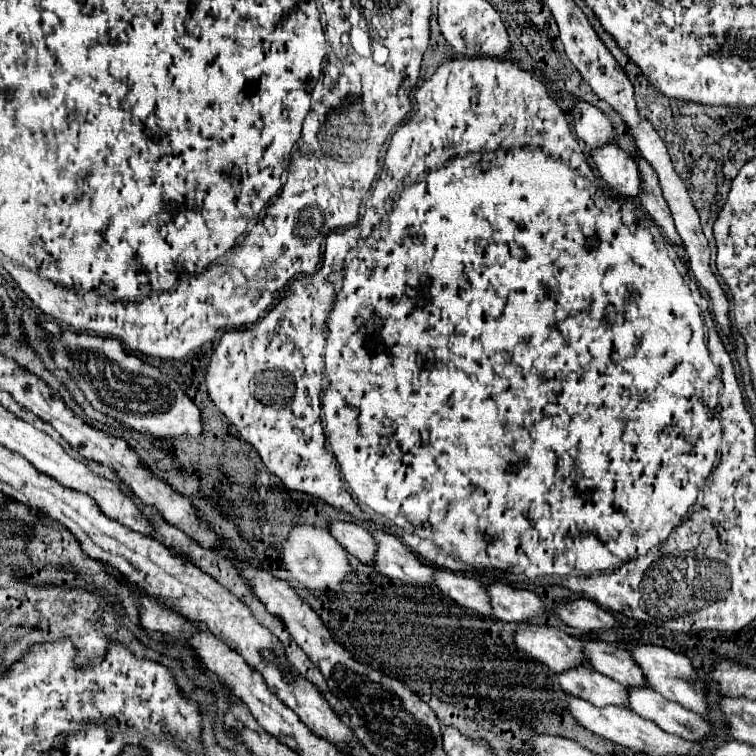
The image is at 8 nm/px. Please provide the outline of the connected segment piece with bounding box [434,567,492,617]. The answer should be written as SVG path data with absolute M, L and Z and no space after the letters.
M436 567L434 581L442 589L442 593L450 595L460 607L472 609L480 617L492 617L492 605L490 605L486 587L476 579Z

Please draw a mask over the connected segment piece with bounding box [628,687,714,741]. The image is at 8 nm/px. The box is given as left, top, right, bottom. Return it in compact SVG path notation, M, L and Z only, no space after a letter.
M650 687L644 689L628 689L630 693L630 709L654 721L666 733L678 735L688 741L706 741L714 733L714 725L706 721L702 715L680 707L674 701L664 699L660 693L652 691Z

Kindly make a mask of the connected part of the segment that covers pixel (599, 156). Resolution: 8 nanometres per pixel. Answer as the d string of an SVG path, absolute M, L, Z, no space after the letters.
M610 143L600 149L592 149L592 161L600 171L602 179L626 197L638 197L642 191L642 179L636 161L622 151L618 145Z

